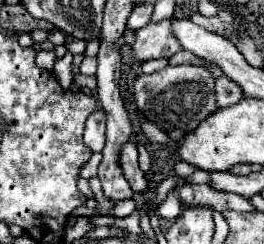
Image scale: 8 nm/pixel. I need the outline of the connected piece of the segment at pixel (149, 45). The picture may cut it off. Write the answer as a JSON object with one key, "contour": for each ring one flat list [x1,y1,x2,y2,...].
{"contour":[[164,19,160,23,148,23,146,27,136,31,136,41,132,45,134,57,142,63,148,59,160,59,160,57,172,57,176,51,180,51,180,43,170,33,170,19]]}

